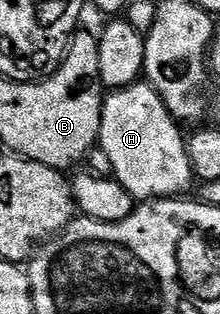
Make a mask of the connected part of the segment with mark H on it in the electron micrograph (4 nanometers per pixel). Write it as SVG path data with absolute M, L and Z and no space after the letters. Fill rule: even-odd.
M138 81L125 89L114 90L106 96L100 119L98 146L111 162L114 180L117 180L134 200L171 199L184 194L181 192L187 190L190 183L194 182L187 141L180 129L182 128L167 111L159 94L148 82Z

